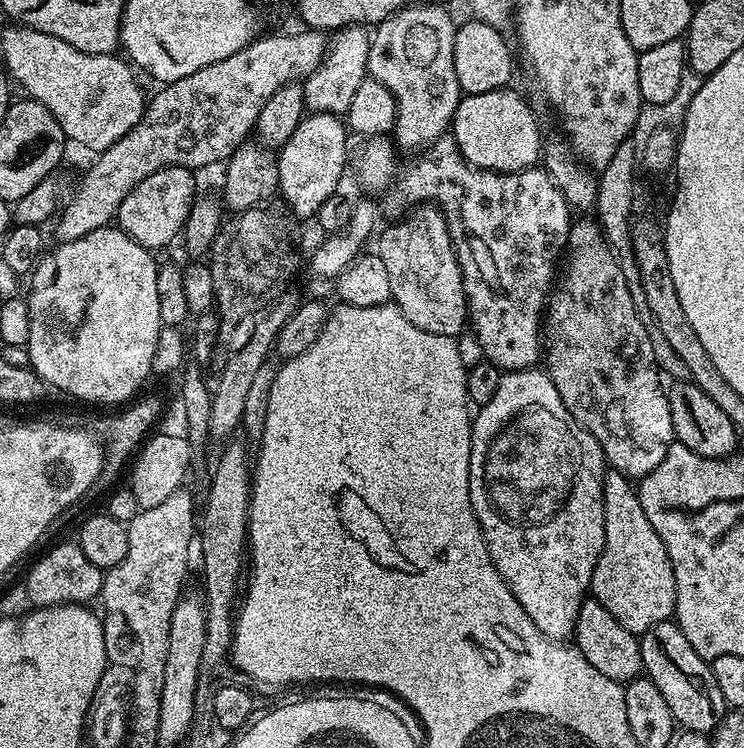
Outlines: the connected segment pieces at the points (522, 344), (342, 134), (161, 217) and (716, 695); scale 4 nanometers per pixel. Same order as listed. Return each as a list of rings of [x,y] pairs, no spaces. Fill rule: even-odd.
[[[448,134],[440,136],[415,158],[409,159],[412,161],[408,165],[399,164],[396,161],[398,152],[391,139],[368,138],[363,141],[363,144],[364,149],[360,152],[360,184],[368,191],[365,193],[388,192],[389,198],[400,208],[406,207],[407,204],[416,206],[421,202],[431,202],[444,213],[445,222],[448,223],[449,236],[453,242],[453,250],[456,252],[458,266],[461,267],[461,274],[464,279],[467,319],[470,321],[470,330],[472,328],[477,342],[480,343],[481,350],[484,351],[483,359],[487,363],[495,364],[497,368],[504,372],[516,372],[520,368],[533,367],[537,363],[536,359],[541,359],[542,356],[542,313],[546,307],[546,297],[553,287],[554,277],[558,272],[558,261],[568,247],[568,232],[572,229],[574,223],[573,213],[570,211],[566,200],[562,198],[561,191],[554,186],[550,174],[540,166],[527,168],[521,172],[488,172],[485,168],[473,168],[471,164],[464,161],[464,156],[456,148],[455,140]]]
[[[313,112],[298,122],[294,134],[278,149],[279,195],[284,195],[283,203],[297,218],[315,217],[316,211],[326,202],[326,198],[341,191],[340,179],[344,176],[344,163],[348,160],[349,129],[345,121],[334,114]]]
[[[170,166],[158,170],[158,174],[150,174],[150,178],[142,178],[142,182],[122,198],[115,223],[143,248],[157,250],[166,247],[175,236],[177,239],[183,233],[187,215],[197,199],[196,180],[192,176],[195,176],[193,169]]]
[[[671,619],[658,622],[650,630],[646,630],[639,637],[639,642],[643,671],[647,679],[658,686],[662,698],[666,698],[666,706],[670,706],[673,721],[689,732],[715,732],[724,717],[726,705],[722,690],[718,690],[716,685],[711,663],[696,653],[694,646],[686,642],[682,630]]]

